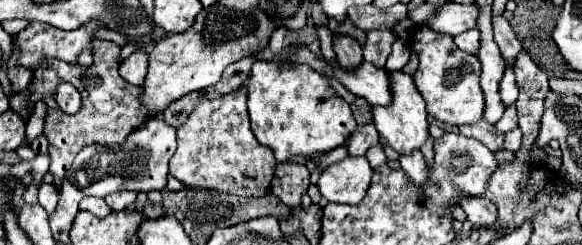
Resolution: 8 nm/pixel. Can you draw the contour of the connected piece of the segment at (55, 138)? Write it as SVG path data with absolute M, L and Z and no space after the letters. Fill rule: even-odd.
M101 41L93 43L93 65L89 69L83 69L79 65L63 63L59 59L49 61L49 67L35 71L35 77L29 85L31 89L31 103L43 99L47 103L47 119L45 119L45 137L49 139L49 157L51 157L51 175L53 175L53 185L59 189L61 179L65 173L71 169L71 163L75 155L87 147L87 145L117 145L127 139L131 131L135 131L147 113L147 109L139 103L139 93L141 87L127 83L117 67L119 67L119 51L121 47L113 41ZM59 83L71 83L75 85L81 95L83 95L83 105L79 113L67 115L59 111L59 105L55 103L55 85Z

